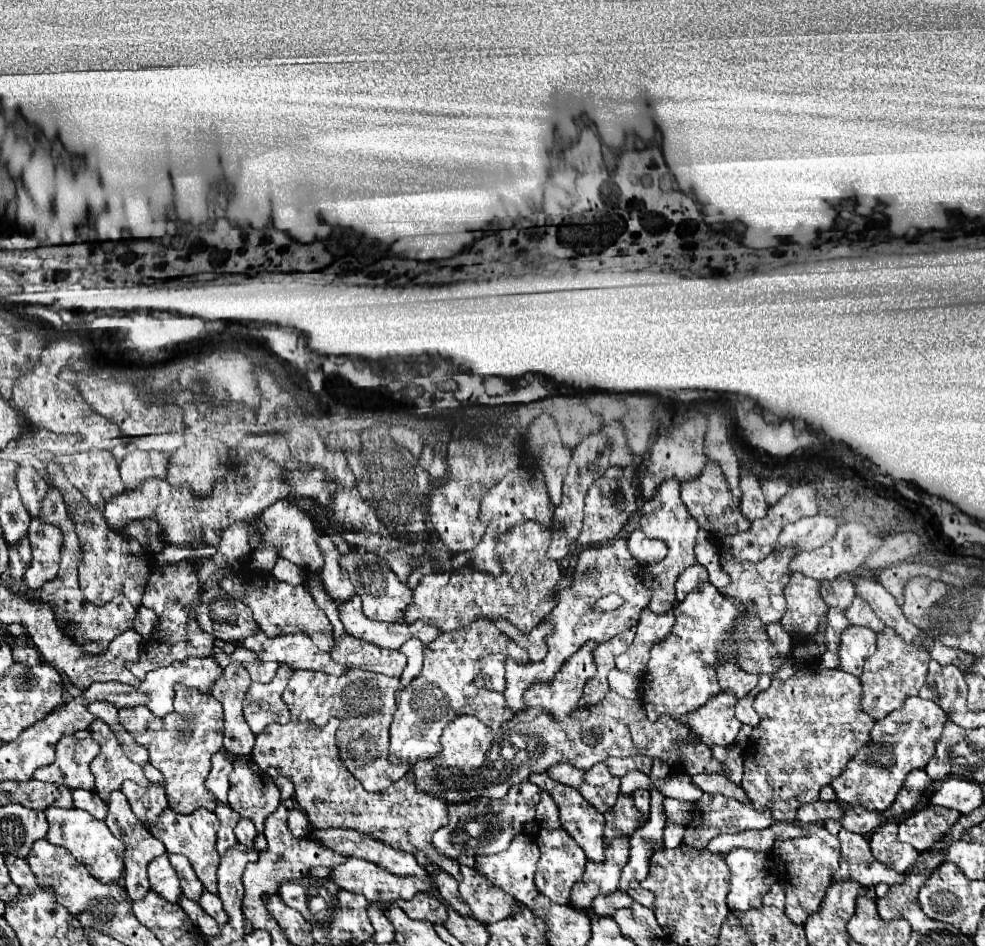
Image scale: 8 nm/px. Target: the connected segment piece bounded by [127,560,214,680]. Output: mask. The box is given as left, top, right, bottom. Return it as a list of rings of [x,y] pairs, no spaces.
[[[188,560],[156,568],[146,582],[142,604],[146,604],[150,610],[158,614],[158,626],[150,634],[150,638],[142,639],[137,662],[127,665],[133,675],[144,680],[148,672],[163,665],[160,659],[165,659],[166,667],[174,661],[183,661],[191,657],[206,658],[212,655],[214,636],[198,628],[196,622],[196,608],[200,606],[200,582],[194,566]]]

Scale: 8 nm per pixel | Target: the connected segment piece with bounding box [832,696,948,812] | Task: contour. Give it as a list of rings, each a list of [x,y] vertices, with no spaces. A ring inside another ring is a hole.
[[[918,696],[908,698],[900,710],[894,710],[894,714],[888,714],[874,724],[870,732],[872,740],[860,748],[860,752],[848,762],[846,770],[832,782],[838,800],[876,812],[888,810],[898,796],[898,790],[902,790],[906,774],[924,768],[934,756],[934,742],[938,742],[946,722],[946,714],[934,702]]]

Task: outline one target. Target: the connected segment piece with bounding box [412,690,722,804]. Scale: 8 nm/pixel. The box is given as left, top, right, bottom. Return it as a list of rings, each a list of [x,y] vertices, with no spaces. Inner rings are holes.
[[[608,692],[606,698],[594,706],[582,706],[568,714],[562,722],[550,718],[546,710],[526,708],[510,718],[500,730],[490,730],[474,716],[460,716],[446,726],[440,742],[442,754],[430,760],[420,760],[412,772],[416,776],[418,790],[444,798],[448,804],[466,802],[472,798],[504,798],[508,788],[528,780],[532,772],[544,772],[560,760],[572,762],[578,770],[590,770],[594,764],[604,762],[610,756],[626,758],[644,754],[660,758],[672,766],[672,770],[688,774],[720,774],[722,762],[718,762],[706,744],[680,742],[690,728],[682,726],[670,716],[662,716],[656,722],[646,718],[640,700],[626,700],[616,692]]]

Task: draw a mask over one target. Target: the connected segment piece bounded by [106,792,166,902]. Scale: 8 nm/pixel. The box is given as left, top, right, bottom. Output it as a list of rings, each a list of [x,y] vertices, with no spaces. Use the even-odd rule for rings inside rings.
[[[112,792],[110,800],[108,800],[108,814],[106,814],[106,824],[110,828],[110,832],[120,838],[126,846],[124,850],[124,886],[128,896],[136,902],[138,898],[144,898],[150,892],[150,882],[148,882],[148,874],[146,874],[146,866],[160,854],[166,852],[166,848],[162,846],[162,842],[158,842],[158,838],[154,838],[144,824],[134,816],[134,812],[130,810],[130,804],[126,800],[126,796],[122,792]]]

